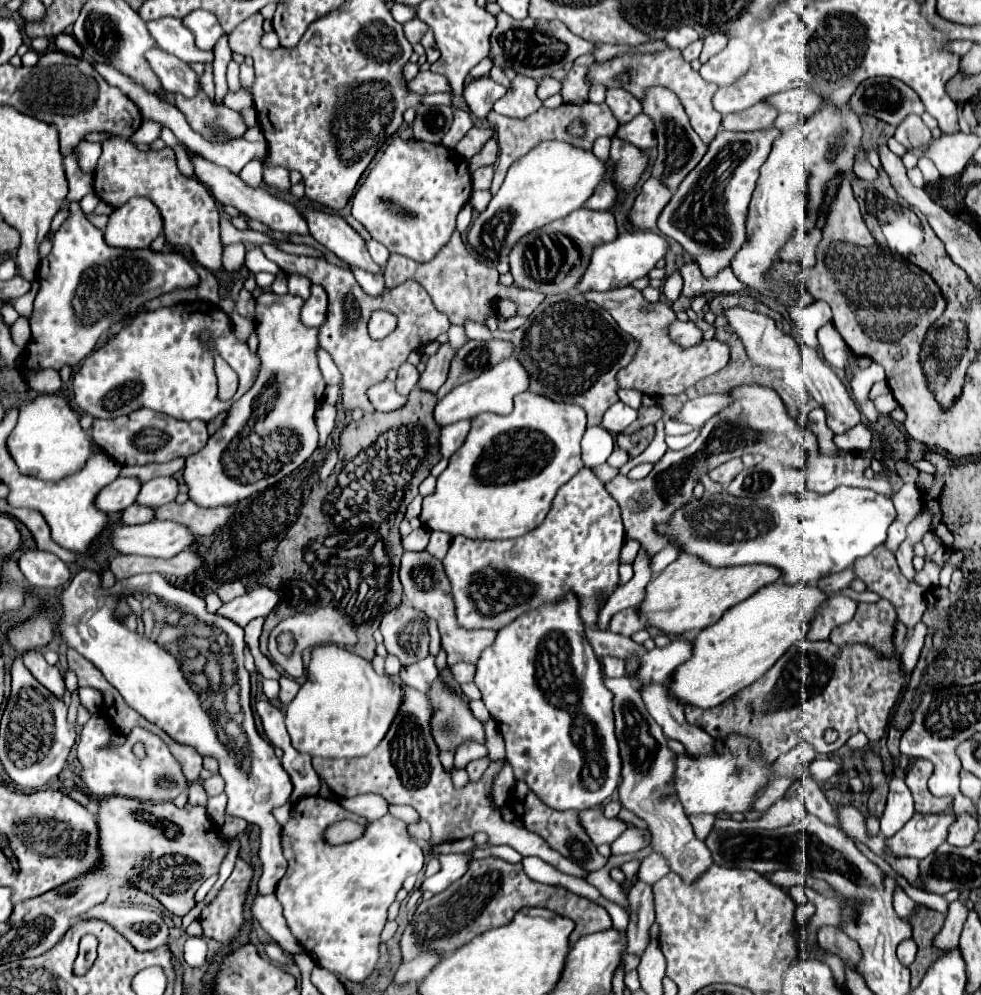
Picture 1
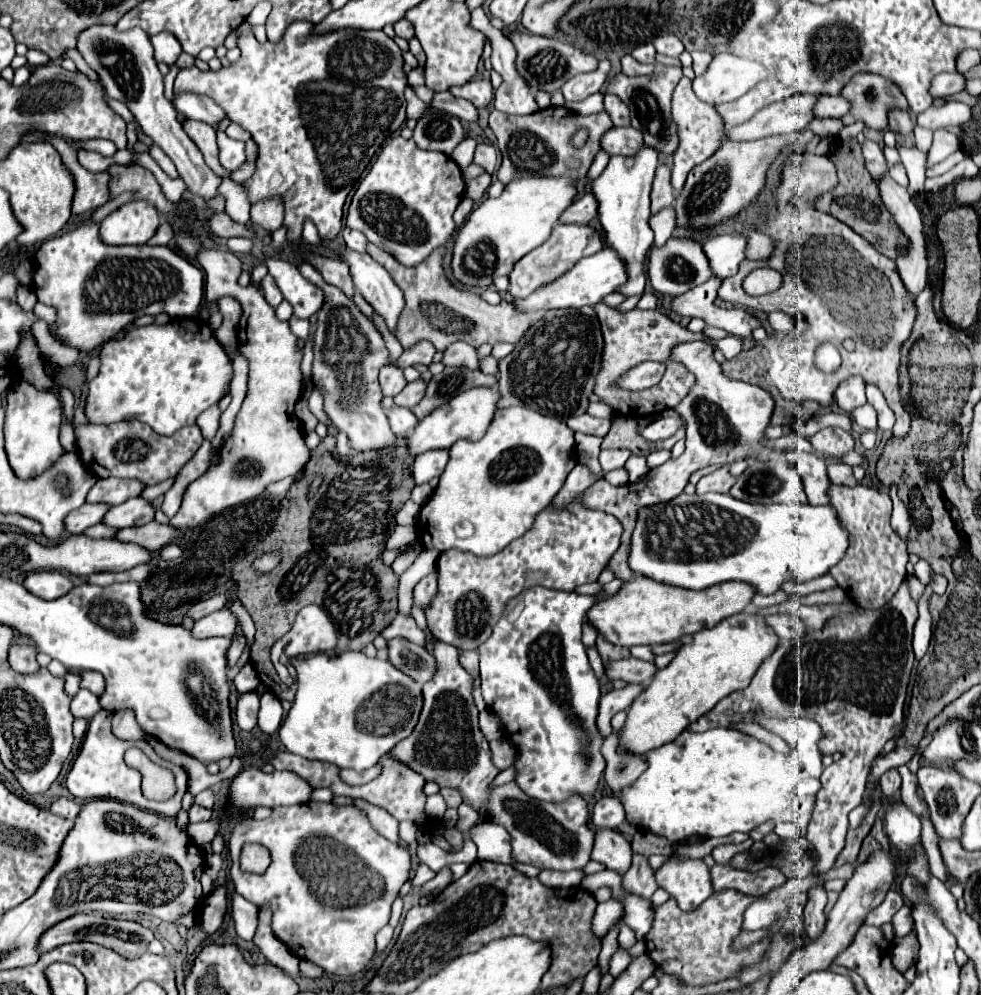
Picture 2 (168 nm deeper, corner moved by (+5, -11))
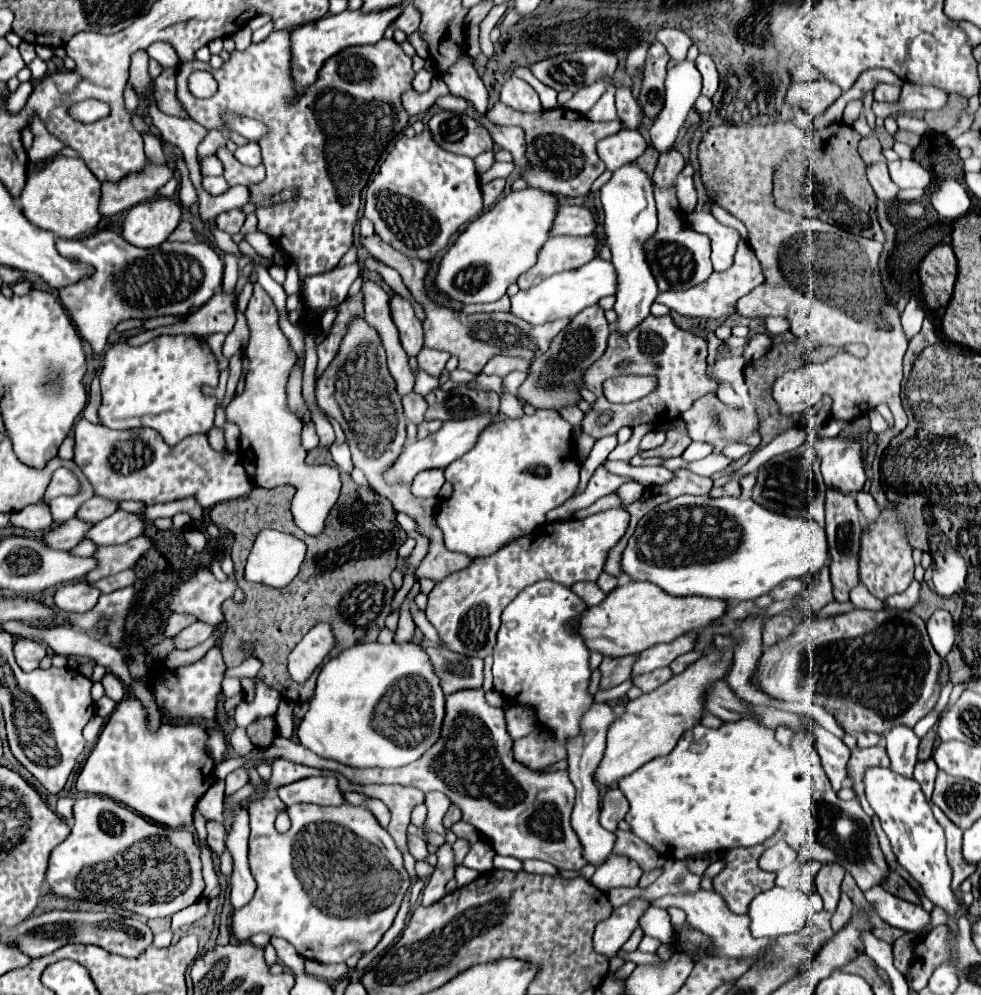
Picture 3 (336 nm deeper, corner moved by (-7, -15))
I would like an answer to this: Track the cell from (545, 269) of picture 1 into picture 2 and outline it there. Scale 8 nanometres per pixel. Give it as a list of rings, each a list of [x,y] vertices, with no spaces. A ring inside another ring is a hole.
[[[556,224],[552,228],[552,234],[550,238],[534,248],[532,252],[528,252],[522,260],[516,262],[514,270],[510,272],[510,294],[514,298],[524,298],[528,294],[532,294],[538,286],[542,284],[548,284],[552,280],[556,280],[558,276],[562,276],[566,270],[570,270],[580,258],[588,256],[588,254],[594,254],[598,250],[602,250],[604,244],[602,244],[602,238],[600,234],[592,228],[592,226],[578,226],[578,224]]]

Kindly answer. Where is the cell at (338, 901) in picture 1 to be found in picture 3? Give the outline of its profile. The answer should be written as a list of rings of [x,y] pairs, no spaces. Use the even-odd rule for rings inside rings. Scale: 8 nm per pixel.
[[[268,796],[268,798],[262,798],[262,800],[252,800],[248,812],[250,812],[250,828],[252,828],[248,860],[250,860],[250,872],[252,872],[258,888],[256,888],[256,894],[254,894],[252,902],[246,904],[246,908],[234,910],[234,918],[232,918],[234,938],[248,940],[254,932],[266,932],[270,936],[286,938],[288,942],[292,942],[296,946],[300,956],[304,956],[308,960],[322,962],[322,964],[338,964],[338,962],[346,962],[354,952],[370,952],[382,940],[384,932],[392,926],[392,922],[394,922],[394,918],[398,914],[400,902],[404,898],[404,892],[410,886],[410,876],[408,876],[408,872],[404,868],[404,852],[396,846],[396,842],[388,834],[388,830],[378,824],[378,820],[374,818],[374,814],[368,808],[364,808],[364,806],[350,806],[350,804],[332,806],[332,808],[324,808],[324,806],[316,806],[316,804],[294,804],[294,806],[288,806],[288,816],[290,816],[292,826],[284,834],[274,828],[276,816],[282,812],[282,800],[278,796]]]

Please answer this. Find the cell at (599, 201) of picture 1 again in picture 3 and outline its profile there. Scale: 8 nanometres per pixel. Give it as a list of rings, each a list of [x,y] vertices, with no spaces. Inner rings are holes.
[[[562,206],[558,210],[558,216],[554,220],[554,228],[550,230],[550,236],[586,236],[592,234],[596,228],[594,216],[584,206]]]

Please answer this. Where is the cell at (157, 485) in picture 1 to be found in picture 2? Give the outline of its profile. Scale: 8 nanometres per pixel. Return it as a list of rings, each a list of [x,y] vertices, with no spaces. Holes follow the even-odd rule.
[[[130,498],[118,506],[112,506],[106,512],[106,518],[102,518],[102,524],[122,530],[138,524],[148,524],[150,520],[154,520],[152,504],[144,498]]]

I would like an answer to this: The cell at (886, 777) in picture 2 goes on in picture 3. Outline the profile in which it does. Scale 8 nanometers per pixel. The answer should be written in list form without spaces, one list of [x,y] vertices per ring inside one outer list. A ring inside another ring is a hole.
[[[896,726],[886,734],[886,750],[892,760],[890,770],[904,776],[912,778],[912,770],[916,766],[916,752],[918,752],[918,738],[910,728]]]

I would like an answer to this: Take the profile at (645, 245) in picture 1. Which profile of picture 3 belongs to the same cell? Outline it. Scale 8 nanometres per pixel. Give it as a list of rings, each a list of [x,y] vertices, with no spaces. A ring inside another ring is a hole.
[[[594,258],[582,268],[554,274],[530,290],[520,290],[516,296],[510,298],[512,300],[510,310],[518,318],[526,320],[528,324],[544,324],[558,318],[574,318],[584,308],[598,304],[600,298],[614,296],[616,292],[618,292],[618,274],[616,274],[614,264],[610,260]]]

